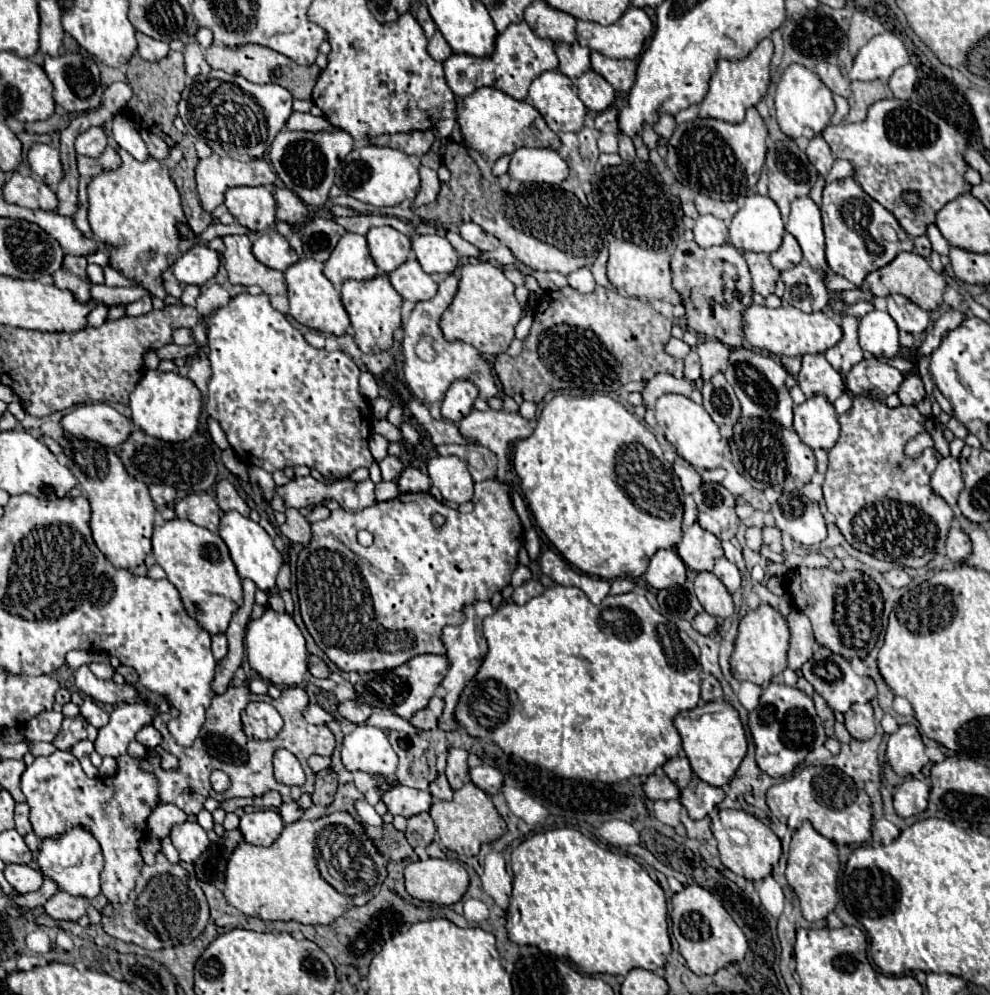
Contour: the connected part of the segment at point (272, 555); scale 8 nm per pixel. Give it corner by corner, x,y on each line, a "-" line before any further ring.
226,511
222,515
218,535
228,545
232,561
234,561
234,565
238,569
238,575
242,579
246,579
246,577
252,579
258,585
258,589
262,589
266,593
272,593
276,589
276,575
278,575
280,567
282,567
282,555
274,547
270,535
258,523
254,523
252,519
240,515
238,511

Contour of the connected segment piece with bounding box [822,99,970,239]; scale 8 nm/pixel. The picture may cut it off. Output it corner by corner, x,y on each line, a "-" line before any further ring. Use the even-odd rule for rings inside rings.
900,99
876,101
868,109
868,115
864,121
828,125
822,131
822,137
830,145
836,159
846,159
856,167
856,181
860,183
860,187
872,199
876,199
882,207
886,207
912,239
926,233
926,225
934,223
936,213
948,201
970,191
970,185
964,181
964,173
968,165
964,163
964,157
962,157
966,149
966,139
960,135
956,127
948,125
938,115
930,113
926,107
918,103
900,101
-
902,189
918,189
918,193
922,195
922,209
906,209
906,205
902,205

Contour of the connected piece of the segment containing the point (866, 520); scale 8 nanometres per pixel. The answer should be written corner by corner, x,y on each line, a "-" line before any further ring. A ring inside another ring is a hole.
856,395
852,401
852,409
840,415
838,419
842,431
836,445
828,451
830,461
826,481
822,485
826,507
836,517
838,529
852,547
870,553
876,559
894,561
904,567
924,567
928,561
934,559
936,553
942,551
952,523
952,509
930,487
930,475
936,469
942,455
936,453
936,449
926,449
918,459
908,459
904,455
906,441
910,441
926,429
926,417
920,415
920,411
914,405
900,405
896,409
890,409
882,401
870,401
868,397
-
884,499
892,499
902,505
912,505
918,511
874,511
874,505
880,505

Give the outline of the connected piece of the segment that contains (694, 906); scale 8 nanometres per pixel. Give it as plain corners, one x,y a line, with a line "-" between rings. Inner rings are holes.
697,884
688,885
684,891
672,897
672,935
680,945
680,953
686,965
696,975
714,975
718,969
742,961
748,951
748,941
742,929
734,923
722,903

